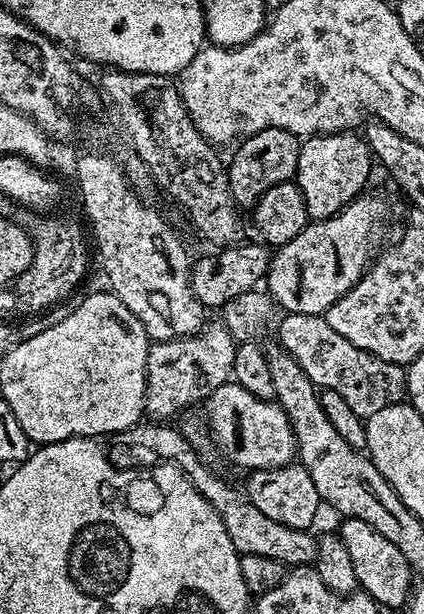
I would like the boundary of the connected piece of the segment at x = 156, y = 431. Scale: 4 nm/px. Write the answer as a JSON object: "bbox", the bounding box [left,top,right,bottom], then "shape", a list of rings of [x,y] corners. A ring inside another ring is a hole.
{"bbox":[120,420,318,568],"shape":[[[154,420],[143,421],[131,430],[124,431],[120,436],[120,442],[126,446],[143,446],[158,457],[155,459],[183,470],[196,488],[196,492],[200,492],[200,496],[204,496],[204,500],[208,500],[208,504],[216,508],[220,520],[224,520],[224,528],[228,528],[228,536],[232,536],[232,544],[237,548],[239,555],[268,556],[271,560],[280,560],[280,564],[288,568],[310,566],[313,563],[318,552],[318,543],[310,530],[288,528],[288,524],[280,524],[264,516],[264,512],[260,512],[260,508],[256,508],[256,504],[252,504],[241,489],[236,490],[218,475],[213,474],[202,463],[203,455],[182,435],[181,429],[177,425],[170,425],[174,424],[159,424]]]}

